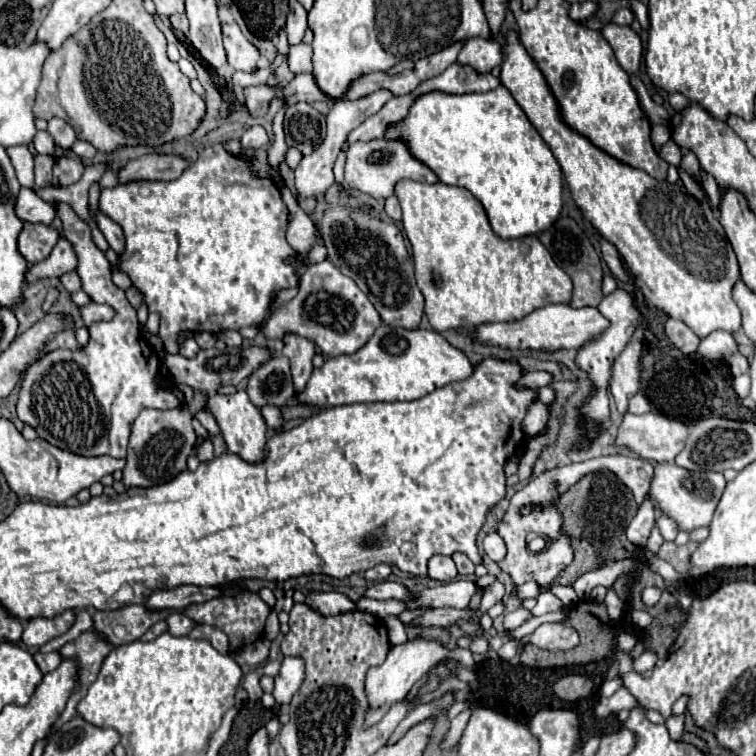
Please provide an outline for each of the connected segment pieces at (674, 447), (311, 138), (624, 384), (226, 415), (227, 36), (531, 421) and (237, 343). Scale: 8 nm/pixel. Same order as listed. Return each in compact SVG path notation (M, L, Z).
M647 412L647 414L625 414L623 424L619 426L619 436L617 444L629 446L633 452L637 452L641 458L647 460L657 460L657 462L673 462L673 458L683 450L685 440L689 434L689 426L681 420L669 418L659 412Z
M299 102L285 110L283 128L287 146L297 148L303 156L311 154L325 140L327 132L325 116L307 102Z
M629 342L615 358L611 368L611 392L621 414L627 412L629 398L639 390L641 374L641 342Z
M237 390L235 394L219 394L213 392L209 394L207 406L211 410L211 414L215 416L221 434L227 442L227 448L233 454L239 454L243 460L261 460L261 448L265 448L265 440L267 440L267 424L259 412L259 408L249 400L245 390Z
M223 24L223 44L227 50L229 66L243 72L257 72L259 50L241 32L237 24Z
M545 386L539 390L539 398L531 404L531 408L523 420L523 432L527 436L537 436L547 424L547 418L549 418L549 410L547 410L549 396L547 396L547 392L549 392L549 388L551 386Z
M224 330L219 334L219 338L229 347L241 347L243 341L241 334L234 330Z

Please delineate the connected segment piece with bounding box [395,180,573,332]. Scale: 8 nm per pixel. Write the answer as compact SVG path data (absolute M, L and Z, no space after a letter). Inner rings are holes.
M399 180L395 184L395 196L399 198L405 234L413 248L415 278L425 296L425 314L437 332L461 326L479 326L487 322L519 320L545 304L567 304L571 300L573 284L549 256L549 250L541 244L541 240L537 236L513 240L499 238L491 230L481 202L469 190L447 186L443 182L425 184L415 180Z

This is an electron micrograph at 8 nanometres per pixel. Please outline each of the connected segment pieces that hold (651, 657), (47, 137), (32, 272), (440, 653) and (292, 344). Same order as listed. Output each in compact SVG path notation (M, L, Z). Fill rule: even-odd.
M645 648L645 652L633 660L633 668L635 672L645 672L645 670L651 670L655 662L657 662L657 654L651 648Z
M39 130L39 132L35 134L35 138L33 138L33 146L35 146L35 150L37 150L39 154L53 154L53 150L55 150L55 140L53 140L53 136L51 136L47 130Z
M61 238L45 260L29 266L27 276L25 276L25 286L29 286L35 280L41 280L41 278L53 278L53 276L59 278L67 272L73 272L75 266L77 266L77 258L75 258L73 248L65 238Z
M415 636L415 638L407 640L405 644L391 646L387 660L385 660L381 666L371 668L371 670L367 672L367 680L365 680L367 684L365 684L365 688L367 688L371 712L365 716L365 726L377 724L377 722L383 718L383 714L385 714L395 702L403 700L403 698L409 694L409 690L411 690L431 668L435 668L437 664L441 664L441 662L445 662L445 660L457 660L465 664L469 669L475 667L473 654L469 650L449 650L449 648L443 646L441 642L437 642L437 640L425 640L423 636Z
M285 334L283 336L283 354L291 360L295 390L305 388L305 384L311 376L311 370L313 370L311 360L317 354L317 346L309 338L303 338L297 334Z

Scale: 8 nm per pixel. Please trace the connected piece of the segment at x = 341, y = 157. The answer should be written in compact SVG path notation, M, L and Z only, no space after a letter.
M345 142L334 164L333 173L335 177L335 182L337 184L341 184L344 182L344 165L345 165L346 153L348 148L349 146Z

